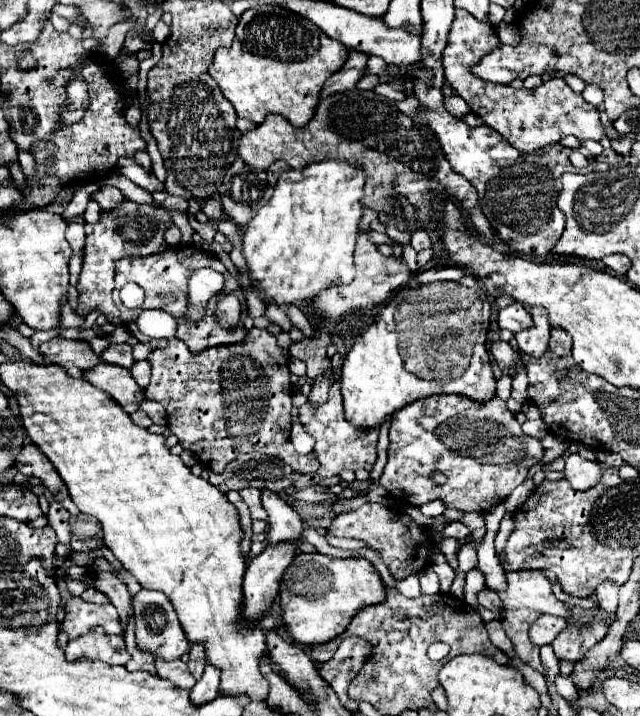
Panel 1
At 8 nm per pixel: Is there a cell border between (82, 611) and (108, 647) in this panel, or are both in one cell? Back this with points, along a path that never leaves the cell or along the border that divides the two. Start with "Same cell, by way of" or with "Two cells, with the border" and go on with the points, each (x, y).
Two cells, with the border (70, 641), (79, 637), (84, 637), (86, 634), (91, 633), (91, 631), (95, 629), (103, 629), (103, 631), (109, 637), (123, 637)

